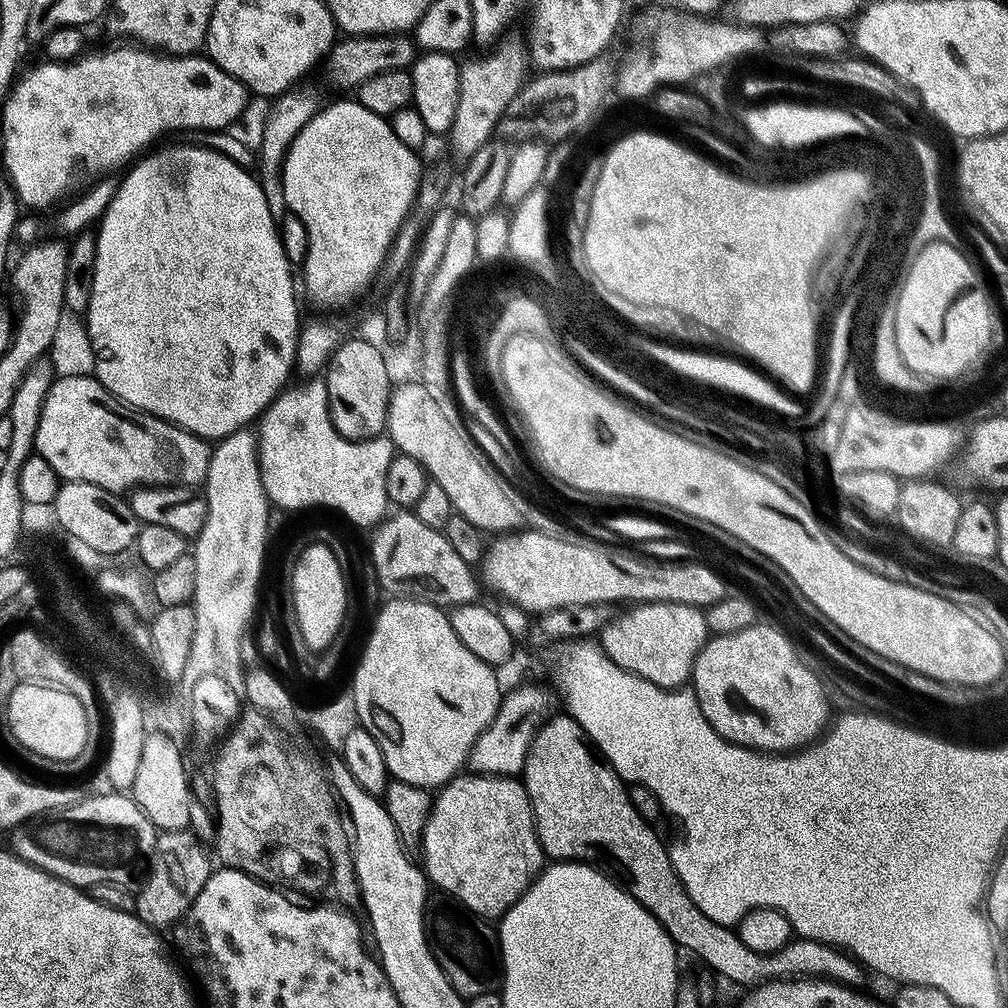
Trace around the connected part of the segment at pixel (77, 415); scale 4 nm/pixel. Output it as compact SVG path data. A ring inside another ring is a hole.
M95 375L56 376L42 406L35 451L50 462L61 481L90 482L117 494L141 486L194 488L203 485L212 457L209 441L169 420L160 420L148 412L121 404Z

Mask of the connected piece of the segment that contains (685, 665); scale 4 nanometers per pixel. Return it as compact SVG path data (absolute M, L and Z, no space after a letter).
M641 603L629 608L629 612L604 625L598 636L600 647L622 670L646 678L660 688L676 690L687 685L698 654L710 639L704 612L693 604Z

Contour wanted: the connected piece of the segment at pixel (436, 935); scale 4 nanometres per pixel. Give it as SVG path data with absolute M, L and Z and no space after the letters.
M436 894L427 901L424 927L432 946L432 953L436 955L436 961L456 993L471 998L478 994L495 992L501 987L500 938L497 929L487 919L470 911L463 902L453 896Z

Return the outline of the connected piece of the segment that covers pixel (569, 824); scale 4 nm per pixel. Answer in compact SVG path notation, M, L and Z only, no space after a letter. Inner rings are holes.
M554 716L549 717L536 732L522 773L522 783L532 800L532 814L536 817L536 836L540 839L540 849L549 861L599 862L605 869L613 868L614 871L621 872L621 876L618 876L619 883L664 927L677 949L684 951L685 948L698 959L705 960L704 964L717 977L725 976L736 984L748 984L747 986L781 978L823 978L845 986L859 985L856 983L866 975L865 969L849 953L833 945L796 938L776 952L755 952L742 943L739 935L729 925L706 918L706 914L702 914L702 910L692 904L690 894L686 894L672 860L668 857L666 844L660 841L659 834L632 805L625 781L620 779L610 764L593 752L585 737L584 728L572 716Z

